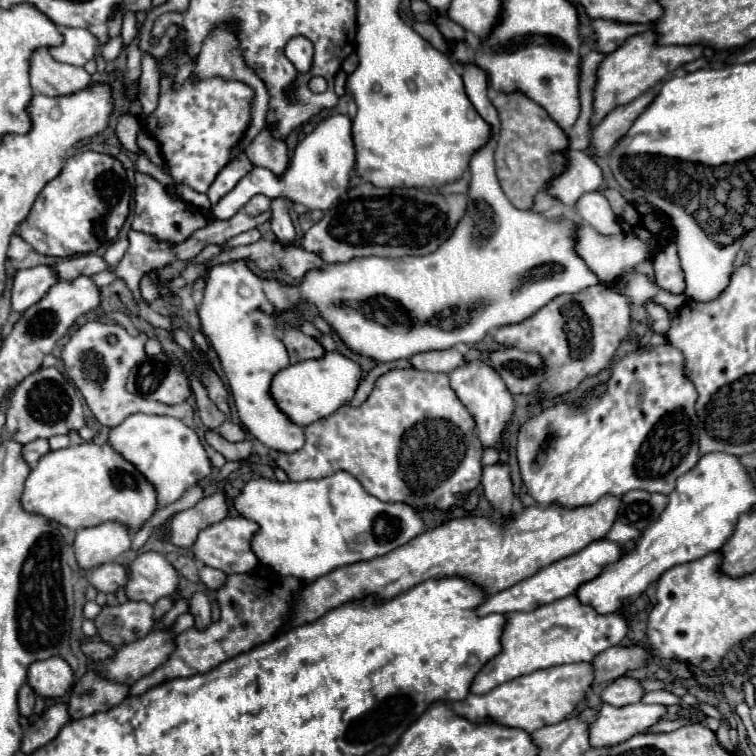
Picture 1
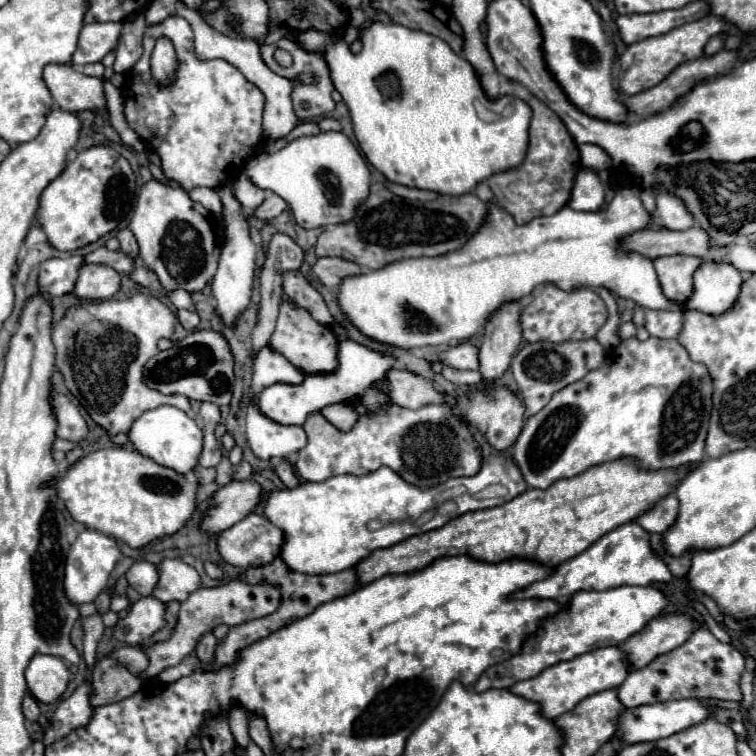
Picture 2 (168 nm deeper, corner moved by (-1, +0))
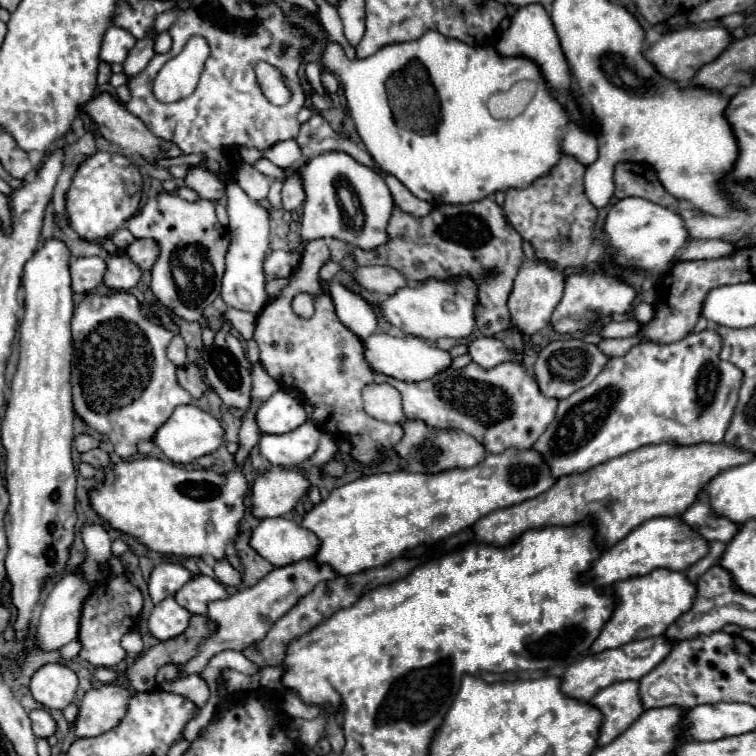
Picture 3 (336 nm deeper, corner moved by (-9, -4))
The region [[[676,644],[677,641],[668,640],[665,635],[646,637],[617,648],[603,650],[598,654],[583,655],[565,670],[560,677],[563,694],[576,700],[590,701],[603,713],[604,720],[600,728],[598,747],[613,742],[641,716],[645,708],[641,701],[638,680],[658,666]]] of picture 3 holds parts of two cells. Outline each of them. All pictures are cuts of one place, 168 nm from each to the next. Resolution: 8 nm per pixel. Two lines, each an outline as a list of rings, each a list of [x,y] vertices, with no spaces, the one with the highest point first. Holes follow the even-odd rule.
[[[662,635],[630,641],[628,644],[606,649],[598,654],[583,655],[580,660],[571,664],[560,677],[561,691],[569,698],[591,701],[599,690],[607,688],[610,684],[624,680],[641,680],[671,653],[676,644],[677,641],[668,640],[665,635]]]
[[[624,680],[610,684],[607,688],[599,690],[590,703],[597,707],[604,716],[598,747],[613,742],[645,710],[637,680]]]

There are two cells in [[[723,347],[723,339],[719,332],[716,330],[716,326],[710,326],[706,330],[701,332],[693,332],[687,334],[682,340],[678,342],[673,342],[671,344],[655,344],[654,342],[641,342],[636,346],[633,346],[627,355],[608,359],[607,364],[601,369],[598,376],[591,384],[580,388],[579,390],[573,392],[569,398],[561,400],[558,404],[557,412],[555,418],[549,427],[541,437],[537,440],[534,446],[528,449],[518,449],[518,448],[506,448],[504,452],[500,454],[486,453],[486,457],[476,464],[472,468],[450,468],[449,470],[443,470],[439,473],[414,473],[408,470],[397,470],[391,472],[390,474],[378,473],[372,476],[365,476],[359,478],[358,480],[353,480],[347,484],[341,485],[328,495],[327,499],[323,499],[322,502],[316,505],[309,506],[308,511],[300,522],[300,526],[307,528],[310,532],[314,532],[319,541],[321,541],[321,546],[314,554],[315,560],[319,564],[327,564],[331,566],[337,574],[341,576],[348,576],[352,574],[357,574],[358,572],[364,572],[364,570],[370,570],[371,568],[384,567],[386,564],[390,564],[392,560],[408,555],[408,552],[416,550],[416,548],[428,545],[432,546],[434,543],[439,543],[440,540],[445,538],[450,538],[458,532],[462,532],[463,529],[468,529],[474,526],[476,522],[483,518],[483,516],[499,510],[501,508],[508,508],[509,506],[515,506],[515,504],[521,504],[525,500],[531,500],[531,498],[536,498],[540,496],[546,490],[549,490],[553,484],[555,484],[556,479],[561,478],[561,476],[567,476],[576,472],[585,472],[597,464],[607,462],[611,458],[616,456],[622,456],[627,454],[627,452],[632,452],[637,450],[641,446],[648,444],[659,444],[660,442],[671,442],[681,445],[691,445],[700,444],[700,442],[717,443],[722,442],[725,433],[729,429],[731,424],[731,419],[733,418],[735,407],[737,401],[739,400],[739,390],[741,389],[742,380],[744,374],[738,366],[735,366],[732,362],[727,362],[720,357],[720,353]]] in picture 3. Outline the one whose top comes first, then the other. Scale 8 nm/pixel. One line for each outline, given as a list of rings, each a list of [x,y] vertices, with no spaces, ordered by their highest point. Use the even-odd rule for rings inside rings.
[[[712,325],[701,332],[691,331],[691,333],[687,334],[682,340],[671,344],[641,342],[633,346],[633,348],[627,352],[627,355],[608,359],[607,364],[605,364],[604,368],[601,369],[601,372],[599,372],[591,384],[580,388],[573,392],[569,398],[565,398],[559,402],[553,422],[549,424],[547,430],[541,434],[541,437],[537,440],[535,445],[532,446],[533,449],[537,450],[537,452],[543,456],[545,462],[549,464],[553,477],[559,479],[561,476],[567,476],[576,472],[585,472],[585,470],[589,470],[589,468],[593,468],[593,466],[597,466],[597,464],[607,462],[607,460],[611,460],[611,458],[622,456],[623,454],[627,454],[627,452],[632,452],[648,444],[671,442],[681,445],[691,445],[706,441],[709,443],[722,442],[731,424],[744,377],[742,370],[739,369],[738,366],[720,357],[722,347],[723,339],[721,339],[719,332],[717,332],[716,326]]]
[[[533,447],[528,449],[506,448],[500,454],[486,453],[486,457],[472,468],[450,468],[439,473],[414,473],[397,470],[390,474],[378,473],[365,476],[341,485],[328,495],[327,499],[309,506],[300,522],[300,526],[314,532],[321,546],[314,554],[319,564],[331,566],[337,574],[348,576],[384,567],[392,560],[408,555],[416,548],[450,538],[463,529],[474,526],[483,516],[531,500],[549,490],[555,484],[549,464]]]

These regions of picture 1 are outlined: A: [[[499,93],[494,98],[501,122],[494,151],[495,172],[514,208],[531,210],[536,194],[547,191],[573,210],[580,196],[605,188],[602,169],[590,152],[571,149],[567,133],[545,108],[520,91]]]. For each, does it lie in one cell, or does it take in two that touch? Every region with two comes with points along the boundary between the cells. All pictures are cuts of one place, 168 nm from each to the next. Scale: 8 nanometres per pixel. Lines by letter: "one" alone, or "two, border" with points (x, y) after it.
A: two, border (570, 148), (566, 152), (566, 167), (547, 184), (544, 188), (545, 190)

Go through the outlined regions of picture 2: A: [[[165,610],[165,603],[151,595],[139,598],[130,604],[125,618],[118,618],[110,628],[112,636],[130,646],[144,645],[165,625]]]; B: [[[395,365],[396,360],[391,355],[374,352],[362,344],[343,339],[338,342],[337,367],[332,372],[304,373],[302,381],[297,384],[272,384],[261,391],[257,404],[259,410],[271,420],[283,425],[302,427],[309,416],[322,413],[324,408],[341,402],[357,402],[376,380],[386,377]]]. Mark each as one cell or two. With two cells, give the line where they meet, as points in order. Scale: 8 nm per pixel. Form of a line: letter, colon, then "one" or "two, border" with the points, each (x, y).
A: one
B: one

